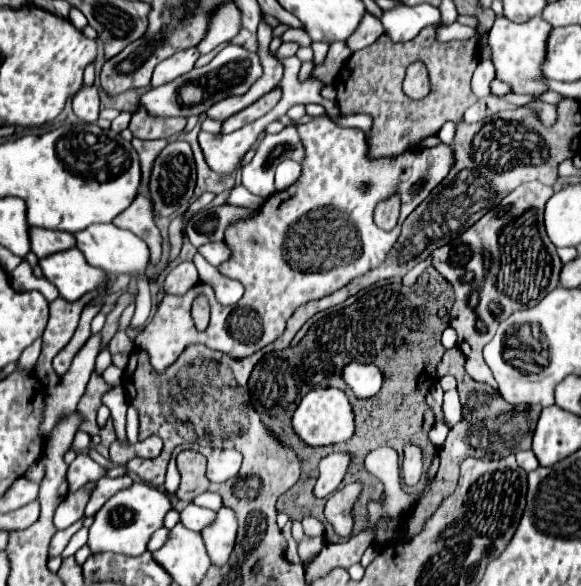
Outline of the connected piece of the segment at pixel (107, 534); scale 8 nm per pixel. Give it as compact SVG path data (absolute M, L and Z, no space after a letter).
M134 482L130 488L116 492L104 508L100 508L94 516L94 522L88 530L88 546L92 554L100 552L120 552L126 556L140 556L146 552L146 542L150 536L162 528L162 520L170 510L170 500L164 492L148 486L146 482Z

